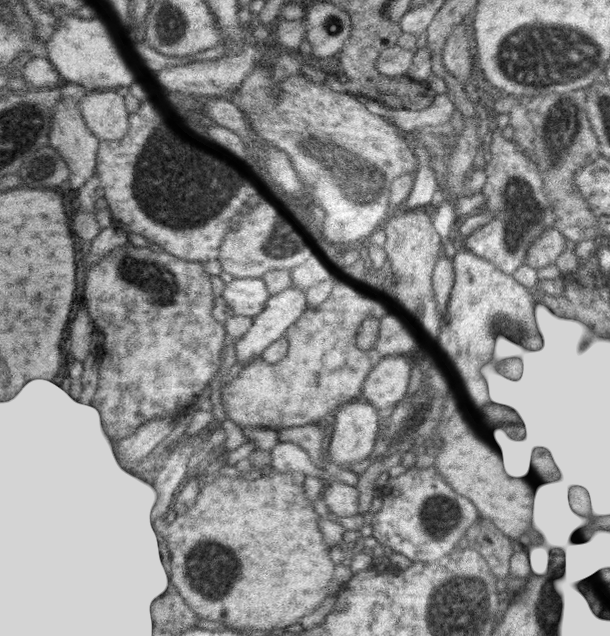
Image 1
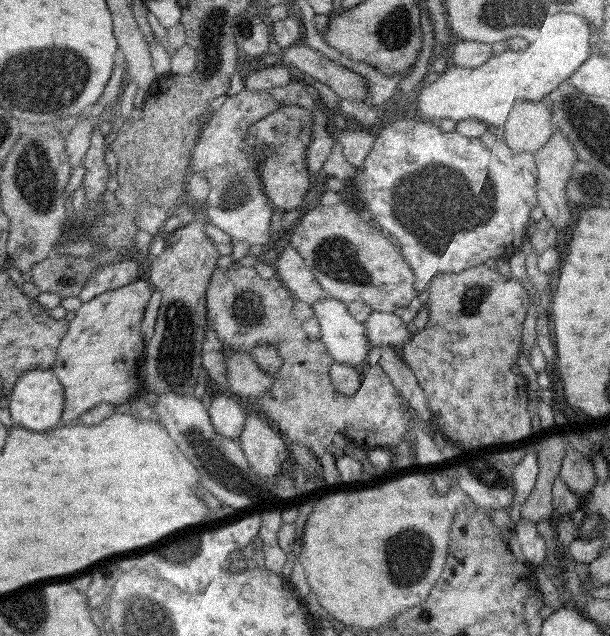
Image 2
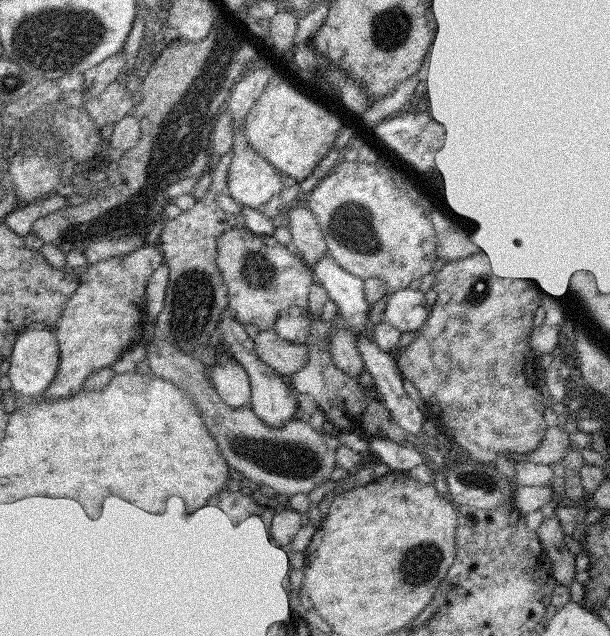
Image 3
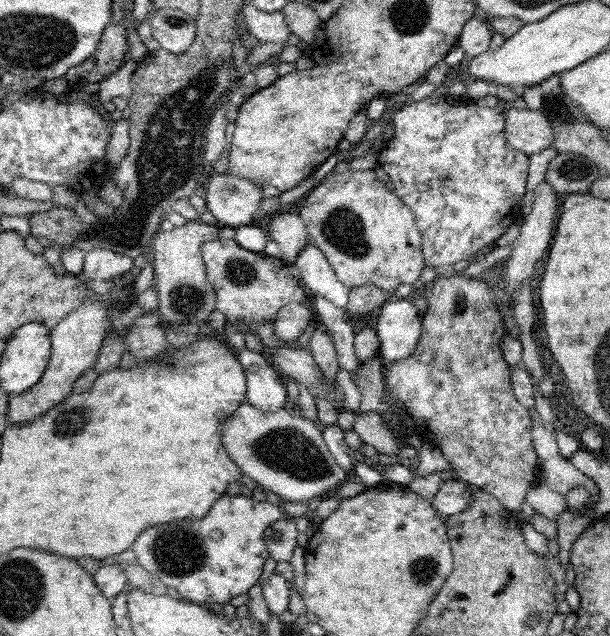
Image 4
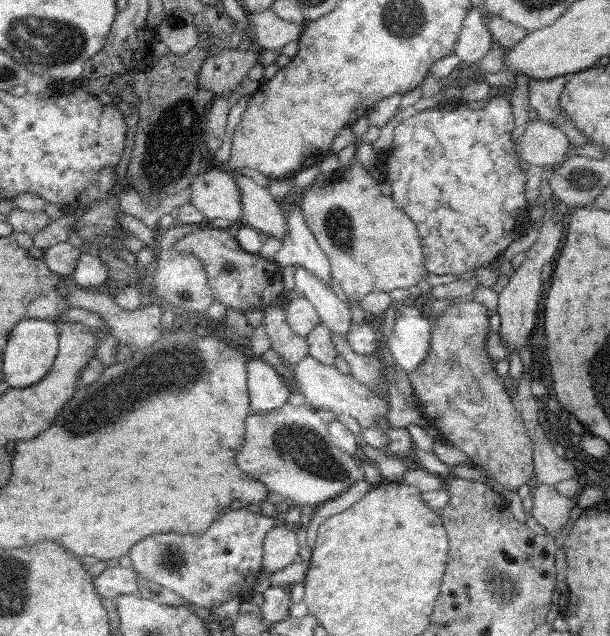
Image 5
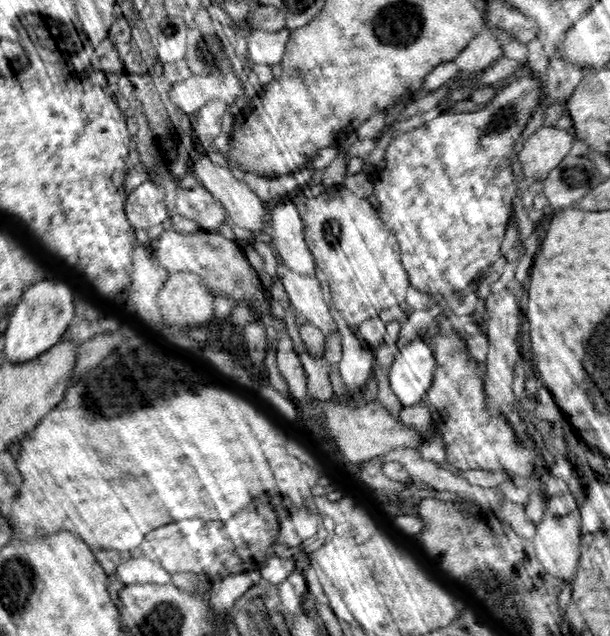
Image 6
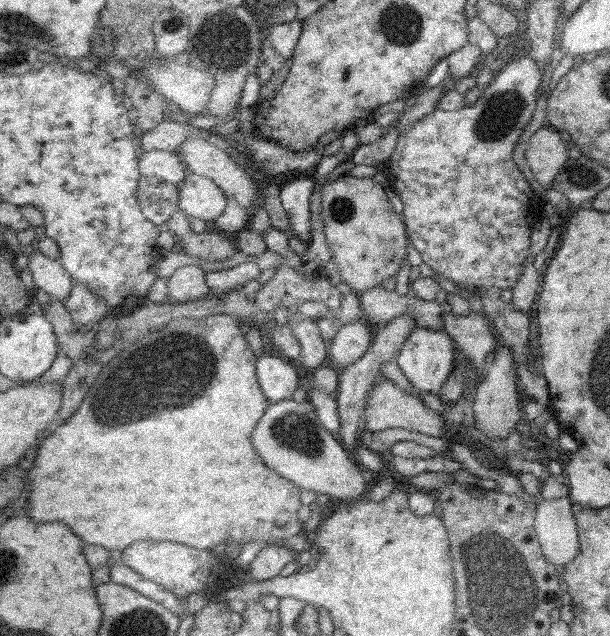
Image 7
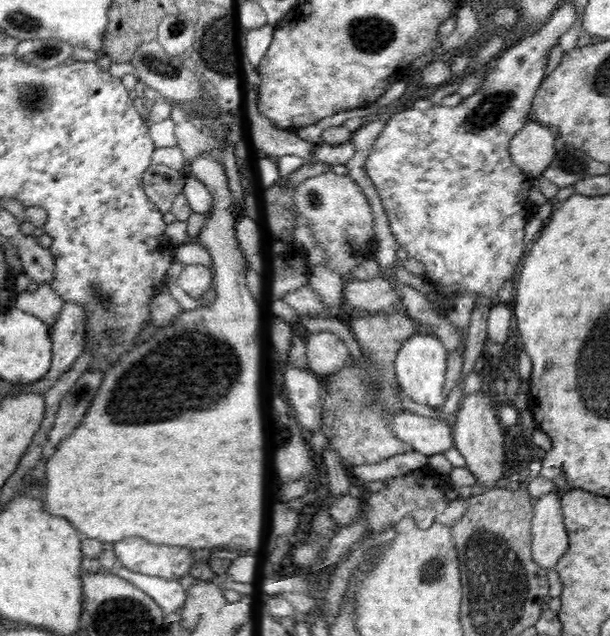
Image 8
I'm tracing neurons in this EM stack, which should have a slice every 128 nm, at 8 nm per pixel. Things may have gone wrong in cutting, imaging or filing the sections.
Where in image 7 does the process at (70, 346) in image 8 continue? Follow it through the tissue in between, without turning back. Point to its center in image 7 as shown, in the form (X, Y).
(83, 305)

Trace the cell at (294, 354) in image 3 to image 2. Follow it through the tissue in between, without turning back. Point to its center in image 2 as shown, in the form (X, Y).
(245, 378)

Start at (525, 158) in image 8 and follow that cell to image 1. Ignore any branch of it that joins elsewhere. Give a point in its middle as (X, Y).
(103, 114)

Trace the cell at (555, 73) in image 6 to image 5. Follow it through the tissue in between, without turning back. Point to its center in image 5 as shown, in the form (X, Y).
(544, 95)

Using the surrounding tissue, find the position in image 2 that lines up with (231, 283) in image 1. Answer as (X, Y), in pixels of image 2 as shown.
(397, 312)

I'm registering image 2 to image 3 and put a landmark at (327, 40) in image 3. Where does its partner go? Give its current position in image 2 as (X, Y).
(331, 43)

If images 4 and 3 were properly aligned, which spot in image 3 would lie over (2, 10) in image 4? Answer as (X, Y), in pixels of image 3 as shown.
(25, 5)

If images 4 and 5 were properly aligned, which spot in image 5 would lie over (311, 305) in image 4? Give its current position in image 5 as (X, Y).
(311, 308)

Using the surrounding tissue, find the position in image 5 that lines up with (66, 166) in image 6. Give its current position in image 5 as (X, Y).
(70, 160)

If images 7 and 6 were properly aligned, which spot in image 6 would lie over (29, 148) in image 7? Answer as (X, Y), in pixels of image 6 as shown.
(27, 154)

